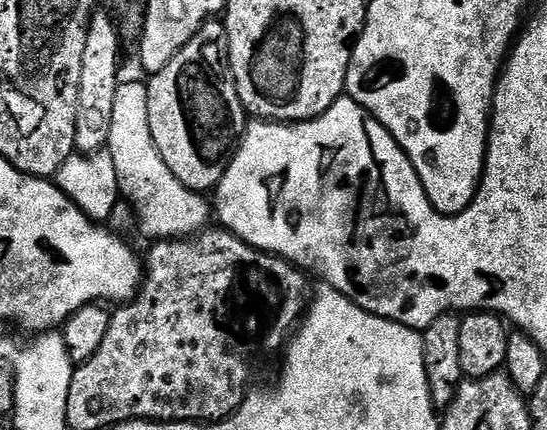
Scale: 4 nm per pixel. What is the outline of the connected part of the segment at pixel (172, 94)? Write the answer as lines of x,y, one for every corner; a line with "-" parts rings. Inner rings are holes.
219,19
206,21
187,46
160,73
150,78
147,94
149,131
169,171
173,171
173,175
187,189
214,190
239,150
239,142
243,140
249,124
249,114
237,95
235,80
231,77
226,24

